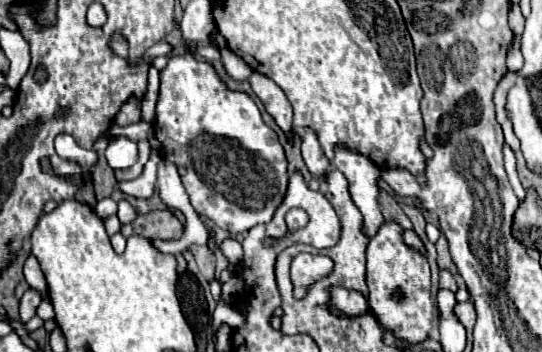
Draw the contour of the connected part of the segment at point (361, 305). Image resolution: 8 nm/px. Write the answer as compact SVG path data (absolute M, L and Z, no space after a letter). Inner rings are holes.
M330 286L328 294L330 294L330 302L350 316L358 316L370 310L366 296L356 290L348 290L344 286Z

